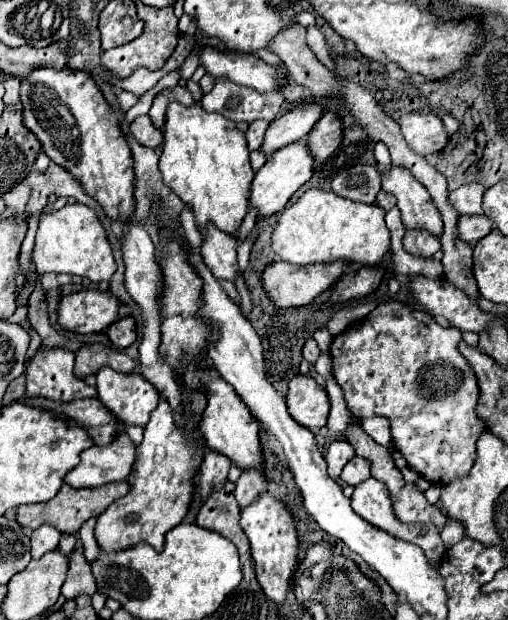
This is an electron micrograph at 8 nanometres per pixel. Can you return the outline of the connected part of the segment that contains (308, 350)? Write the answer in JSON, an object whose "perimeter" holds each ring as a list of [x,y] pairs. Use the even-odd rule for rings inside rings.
{"perimeter":[[[309,338],[309,340],[305,342],[305,348],[303,348],[303,358],[305,358],[309,364],[315,364],[319,356],[321,356],[321,350],[319,350],[317,342],[315,342],[313,338]]]}

